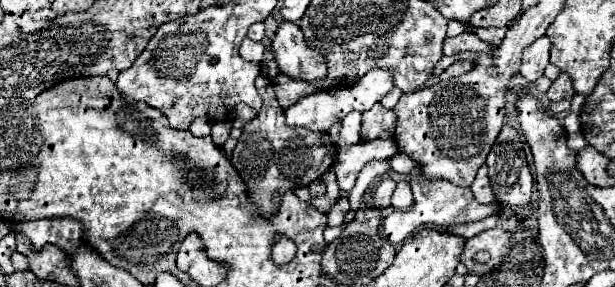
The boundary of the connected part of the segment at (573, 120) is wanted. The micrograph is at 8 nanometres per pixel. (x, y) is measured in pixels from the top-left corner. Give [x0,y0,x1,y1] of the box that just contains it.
[563,111,581,133]

